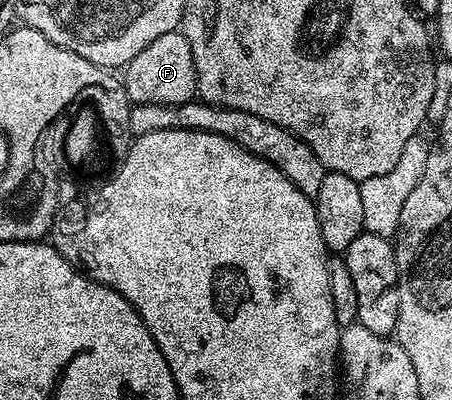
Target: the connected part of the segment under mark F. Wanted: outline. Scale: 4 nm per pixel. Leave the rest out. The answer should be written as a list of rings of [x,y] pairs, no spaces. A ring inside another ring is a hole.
[[[181,30],[156,37],[152,45],[136,53],[124,68],[124,86],[131,104],[180,105],[191,102],[198,94],[196,61],[192,61],[192,45],[188,45]]]

